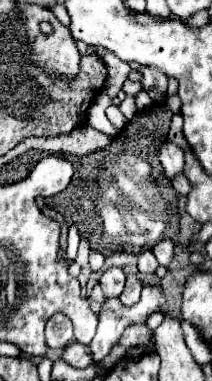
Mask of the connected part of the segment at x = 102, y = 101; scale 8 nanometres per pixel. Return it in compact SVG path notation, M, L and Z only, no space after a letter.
M100 91L100 95L94 99L92 107L88 109L88 117L86 117L86 119L88 119L88 123L90 123L96 131L114 137L114 135L118 133L118 129L108 121L108 117L106 117L106 113L104 113L110 103L112 103L112 99L108 97L108 93L106 93L106 91Z

